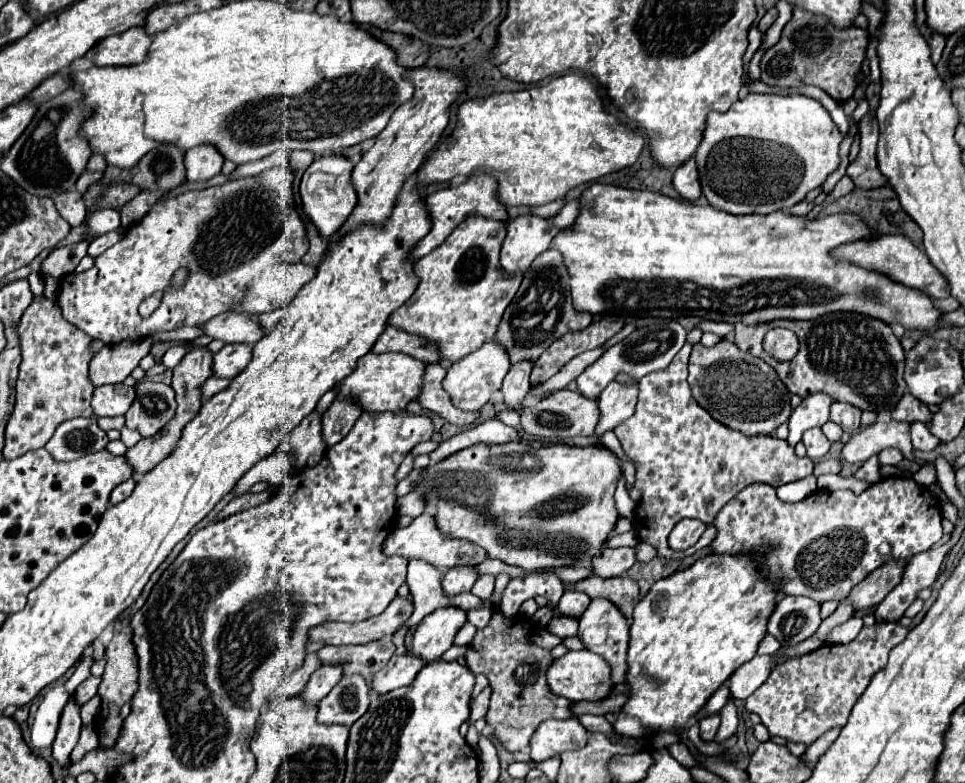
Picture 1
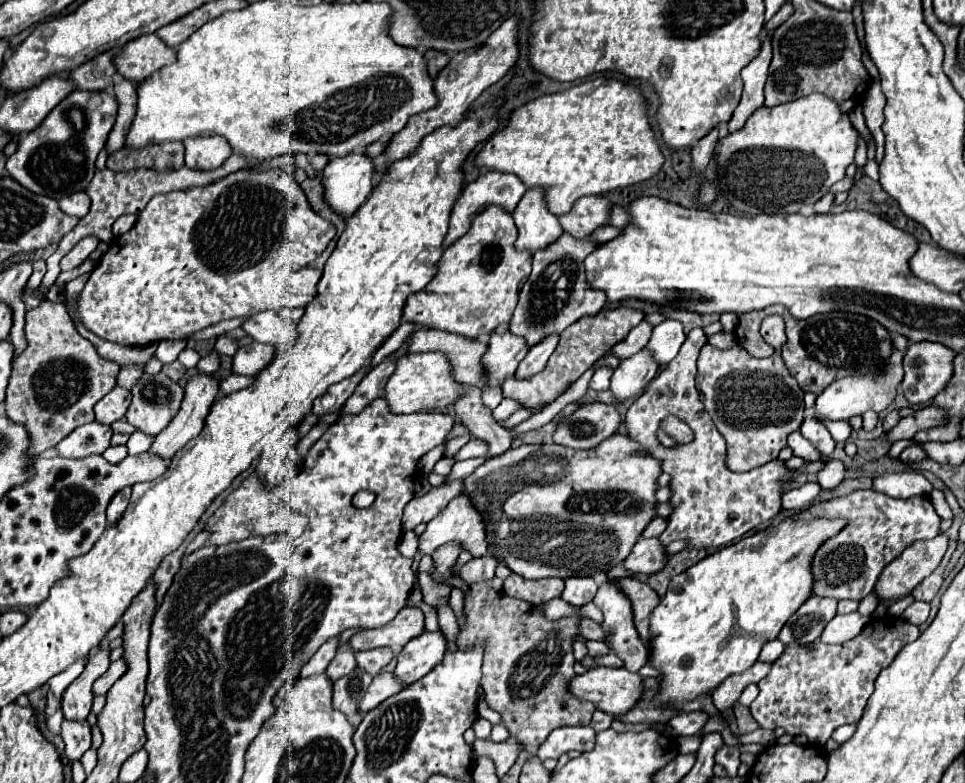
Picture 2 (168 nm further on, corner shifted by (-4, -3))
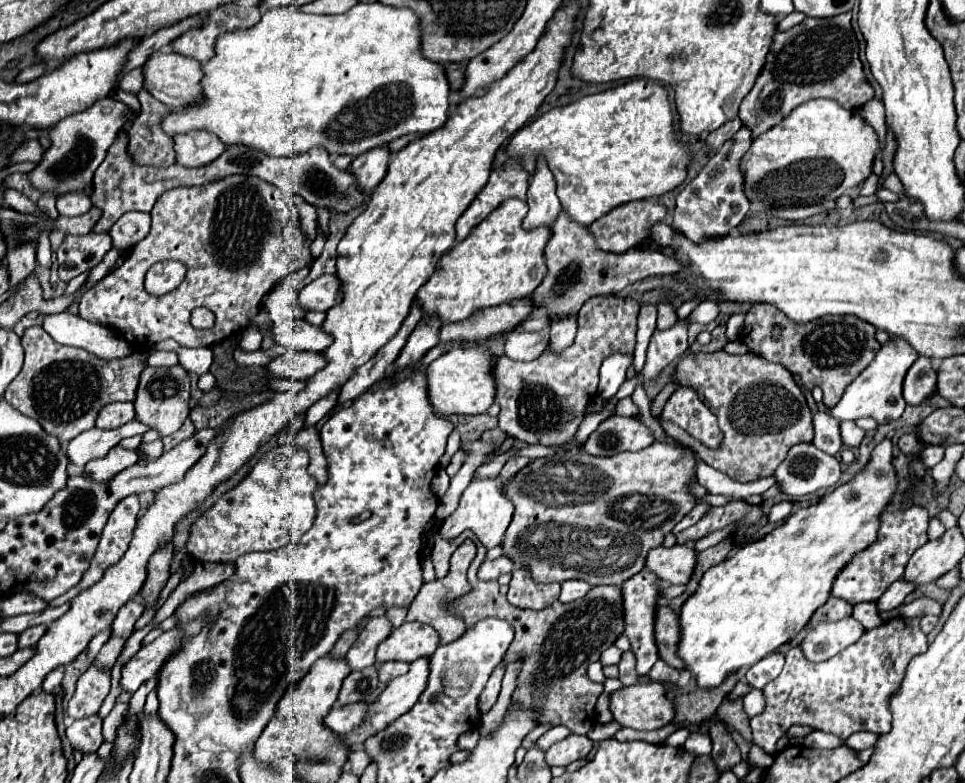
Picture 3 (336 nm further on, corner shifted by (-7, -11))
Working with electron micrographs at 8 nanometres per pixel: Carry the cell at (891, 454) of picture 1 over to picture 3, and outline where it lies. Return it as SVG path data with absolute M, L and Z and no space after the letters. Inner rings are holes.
M928 446L924 452L922 452L922 462L928 466L928 468L932 468L932 466L936 466L942 458L944 458L944 446Z

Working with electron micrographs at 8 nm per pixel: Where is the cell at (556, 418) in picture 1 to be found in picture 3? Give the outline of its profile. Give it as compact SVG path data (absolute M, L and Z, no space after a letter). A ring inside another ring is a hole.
M612 416L590 434L584 452L594 456L614 456L620 452L638 452L654 442L652 430L642 420Z

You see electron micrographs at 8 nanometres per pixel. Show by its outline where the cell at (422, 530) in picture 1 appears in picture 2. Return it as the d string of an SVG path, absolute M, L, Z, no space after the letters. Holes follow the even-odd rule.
M457 496L449 506L437 514L419 536L419 552L433 554L435 548L459 542L459 546L473 554L473 558L487 556L487 542L483 530L483 518L473 508L469 496Z

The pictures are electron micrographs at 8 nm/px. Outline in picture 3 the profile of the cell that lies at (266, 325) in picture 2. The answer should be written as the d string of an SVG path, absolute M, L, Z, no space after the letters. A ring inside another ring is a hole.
M294 318L292 322L284 322L284 324L274 324L270 332L274 336L274 342L284 344L290 350L322 352L332 344L330 334L322 332L322 328L312 326L302 318Z

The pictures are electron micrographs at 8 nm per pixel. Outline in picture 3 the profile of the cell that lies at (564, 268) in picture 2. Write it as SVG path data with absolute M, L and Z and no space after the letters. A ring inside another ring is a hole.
M564 210L554 222L552 238L546 246L546 264L548 274L542 280L542 284L534 290L534 300L538 300L538 304L544 306L546 312L554 310L554 316L558 320L576 314L580 306L592 296L616 294L618 290L626 288L628 284L634 284L636 280L644 280L648 276L670 276L684 268L682 262L658 250L630 250L624 256L602 252L594 236L586 232L586 226L578 224L576 220L570 220L570 216L566 216Z

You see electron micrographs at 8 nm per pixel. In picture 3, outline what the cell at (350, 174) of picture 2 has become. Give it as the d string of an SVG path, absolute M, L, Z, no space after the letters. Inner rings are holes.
M378 146L372 148L370 152L364 152L352 162L350 170L356 174L364 194L368 194L372 188L376 188L382 182L388 168L388 160L390 160L388 146Z

